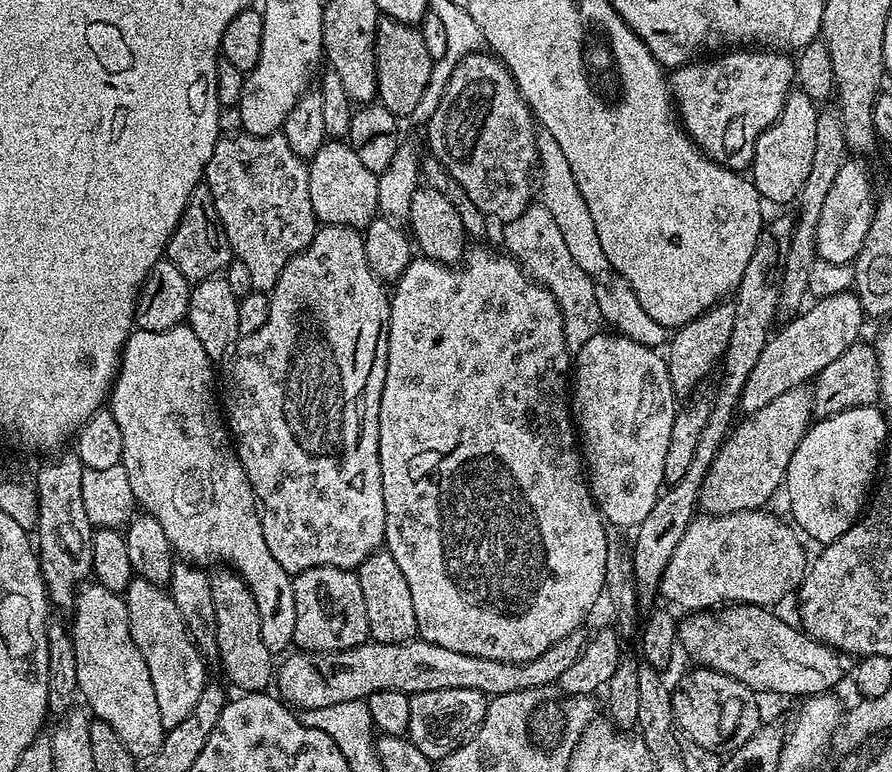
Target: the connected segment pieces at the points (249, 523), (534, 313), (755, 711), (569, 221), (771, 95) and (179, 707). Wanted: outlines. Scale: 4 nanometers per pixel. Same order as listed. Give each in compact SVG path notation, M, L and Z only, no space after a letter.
M187 323L170 330L134 330L129 334L110 393L110 411L114 422L118 422L118 430L122 430L122 463L137 505L162 522L162 530L166 530L173 553L189 564L227 566L240 575L250 594L254 594L266 650L284 654L293 647L296 621L292 576L278 566L274 554L270 554L266 546L256 496L242 462L236 457L218 403L218 376L212 373L212 368L214 361L206 354L202 342L198 342L198 334L194 334Z
M472 248L465 251L459 266L439 264L436 260L414 258L406 266L406 270L394 281L390 292L390 322L388 323L388 357L386 358L386 382L382 386L382 398L378 410L378 454L382 466L382 502L386 502L386 530L383 547L398 562L402 574L410 585L410 599L414 601L414 618L419 639L446 646L446 650L458 650L458 654L470 654L474 658L490 658L494 662L530 662L538 658L538 654L550 650L554 642L562 642L572 632L581 627L580 623L588 616L588 611L605 595L606 582L606 550L608 549L609 529L601 516L597 504L592 499L585 469L582 467L581 445L578 443L578 429L574 423L574 415L570 407L570 349L564 333L564 315L548 288L542 287L521 268L518 261L503 251L495 252L492 248Z
M696 666L693 669L671 689L673 718L677 728L698 742L699 746L717 754L750 742L762 723L757 693L712 668Z
M540 130L536 134L536 159L538 161L538 200L558 222L558 230L562 230L562 238L570 250L574 262L586 270L586 274L594 282L594 295L598 298L598 310L602 310L604 324L611 326L621 336L641 343L647 348L659 349L669 339L669 329L663 328L646 310L642 310L642 302L638 302L638 294L610 266L610 258L602 250L602 241L598 238L598 230L594 230L594 222L590 218L590 210L582 199L582 190L578 190L578 182L574 182L574 174L570 174L570 166L558 142L550 138L550 134Z
M728 50L713 56L716 56L713 60L700 58L683 64L671 73L670 87L674 107L684 131L704 155L724 168L748 170L752 167L754 146L758 138L776 121L788 93L793 91L796 65L791 55L775 50Z
M134 578L122 595L128 607L130 638L134 638L134 646L142 650L146 670L150 670L150 682L154 682L154 698L158 698L162 726L165 730L178 726L178 722L185 720L190 710L198 706L198 698L202 698L206 661L190 638L182 614L178 614L178 606L174 606L161 585Z

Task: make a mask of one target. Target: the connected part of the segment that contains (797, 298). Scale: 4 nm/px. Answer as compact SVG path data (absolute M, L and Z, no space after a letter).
M835 107L823 109L818 118L818 131L814 138L814 159L810 165L810 175L802 185L798 197L800 212L796 220L796 229L790 242L789 253L786 254L784 280L781 283L781 313L796 314L801 311L804 296L809 295L808 283L810 270L818 262L816 255L816 227L818 218L822 218L822 206L826 206L826 194L830 194L830 186L834 186L834 178L838 178L838 170L850 159L850 149L844 137L844 127L839 111Z

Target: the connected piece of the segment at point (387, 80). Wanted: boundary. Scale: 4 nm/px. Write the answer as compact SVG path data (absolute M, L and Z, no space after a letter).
M387 18L379 20L374 38L374 58L378 78L376 95L379 103L384 104L386 110L390 110L398 118L407 118L422 99L426 82L430 82L432 69L430 50L426 50L426 42L422 42L419 27Z

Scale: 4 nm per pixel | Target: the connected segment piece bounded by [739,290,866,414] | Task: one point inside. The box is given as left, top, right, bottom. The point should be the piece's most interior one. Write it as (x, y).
(792, 358)

